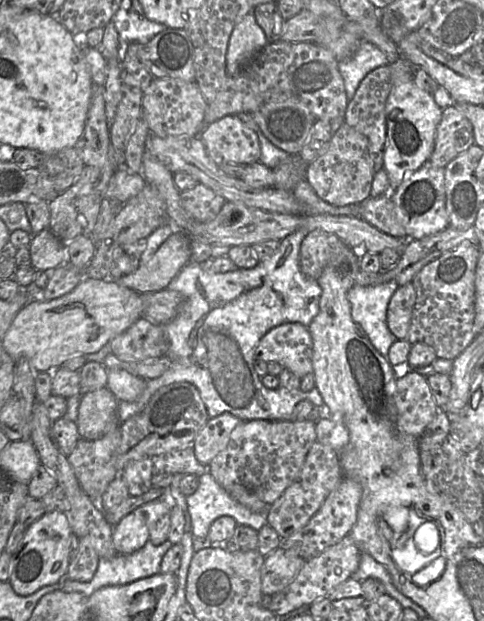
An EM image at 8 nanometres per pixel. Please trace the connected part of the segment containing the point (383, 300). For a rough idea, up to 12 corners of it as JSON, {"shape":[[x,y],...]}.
{"shape":[[395,281],[354,285],[352,320],[385,357],[397,340],[387,326]]}

